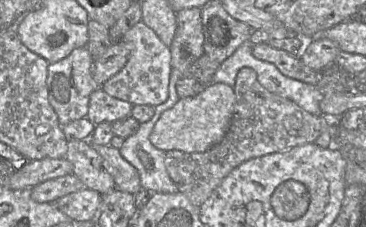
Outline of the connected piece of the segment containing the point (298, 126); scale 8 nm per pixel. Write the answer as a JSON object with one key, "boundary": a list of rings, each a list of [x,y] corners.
{"boundary":[[[243,67],[239,70],[233,89],[235,102],[231,122],[225,136],[217,145],[206,152],[186,153],[180,150],[171,150],[165,153],[164,163],[170,178],[178,191],[186,195],[190,202],[197,207],[200,207],[221,184],[223,179],[243,162],[267,154],[281,152],[295,146],[315,143],[316,139],[324,131],[330,129],[331,120],[333,120],[325,116],[315,116],[292,100],[268,91],[259,83],[257,73],[249,67]]]}

